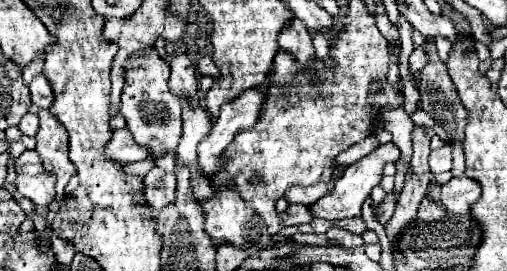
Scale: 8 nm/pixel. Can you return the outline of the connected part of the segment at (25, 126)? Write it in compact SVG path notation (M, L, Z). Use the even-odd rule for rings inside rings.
M26 113L26 115L22 117L22 121L20 121L20 131L22 131L24 135L34 137L34 135L36 135L36 131L38 131L38 115Z

